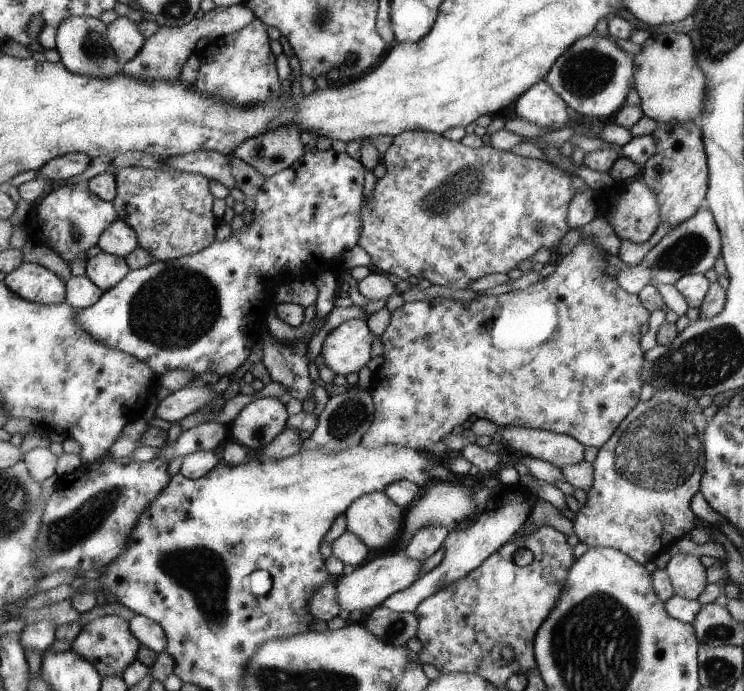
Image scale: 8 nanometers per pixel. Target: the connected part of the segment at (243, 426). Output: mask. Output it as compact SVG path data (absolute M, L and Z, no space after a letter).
M277 397L258 398L250 401L245 407L241 408L237 417L228 423L230 437L240 444L246 445L253 455L261 451L264 446L271 443L276 436L282 434L286 428L286 408Z

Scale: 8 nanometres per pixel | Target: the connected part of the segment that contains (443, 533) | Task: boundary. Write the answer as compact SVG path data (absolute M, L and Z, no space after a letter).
M442 525L421 528L410 538L403 551L407 557L424 562L442 546L449 534L450 530Z

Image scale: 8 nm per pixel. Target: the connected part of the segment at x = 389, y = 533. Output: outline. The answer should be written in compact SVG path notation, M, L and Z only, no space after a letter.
M384 491L356 499L345 512L347 529L372 550L384 550L402 530L402 510Z

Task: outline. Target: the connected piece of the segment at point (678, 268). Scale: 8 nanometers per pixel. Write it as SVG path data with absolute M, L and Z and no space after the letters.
M705 206L690 219L672 228L669 233L654 246L645 256L645 259L636 266L628 266L619 270L614 278L629 293L637 294L646 286L652 283L664 283L673 285L682 279L684 275L704 273L714 268L714 262L722 255L722 236L715 217Z

